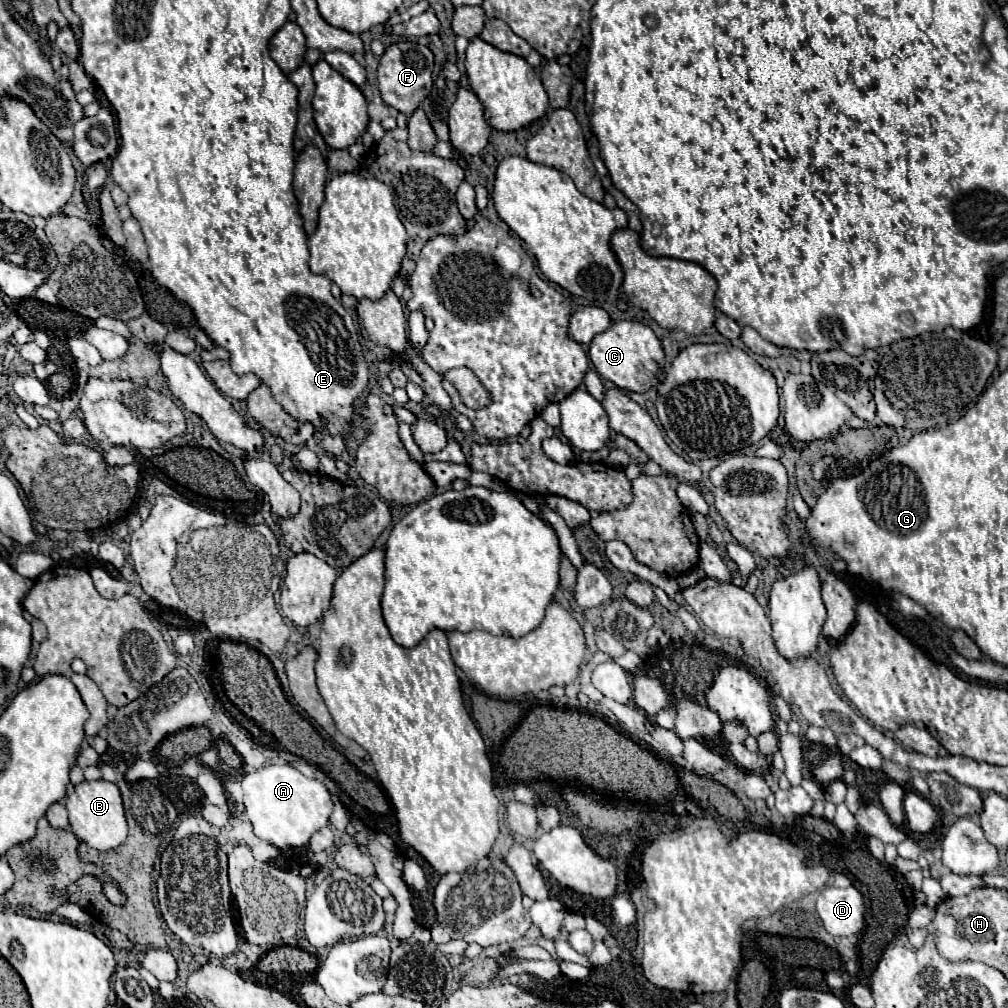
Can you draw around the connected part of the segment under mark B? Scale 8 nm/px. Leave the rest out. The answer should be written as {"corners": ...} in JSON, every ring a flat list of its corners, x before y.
{"corners":[[83,781,73,787,73,791,67,795,65,803,69,811,69,823,73,833,79,841,87,843,89,847,97,851,111,851,117,849,127,839,127,819,125,809,121,801,121,791,115,783,109,781]]}

